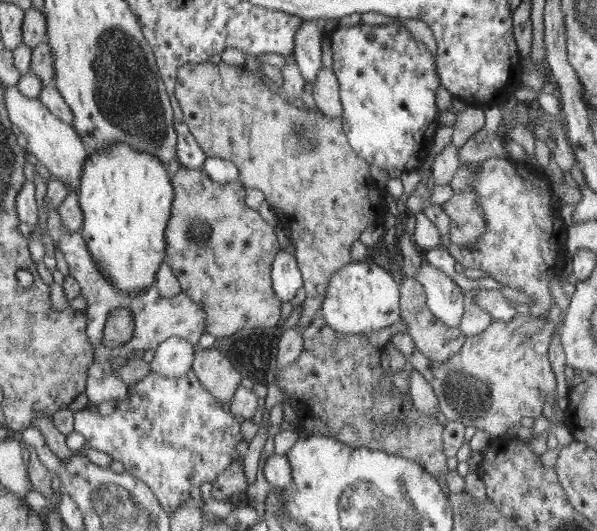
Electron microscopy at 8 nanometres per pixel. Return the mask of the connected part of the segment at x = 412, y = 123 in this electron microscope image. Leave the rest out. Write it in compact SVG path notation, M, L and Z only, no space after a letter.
M358 24L349 28L337 27L330 35L333 70L338 79L342 126L350 146L367 162L391 172L419 171L428 155L433 155L437 131L441 131L441 74L438 71L437 51L429 43L415 41L403 24L371 26Z

